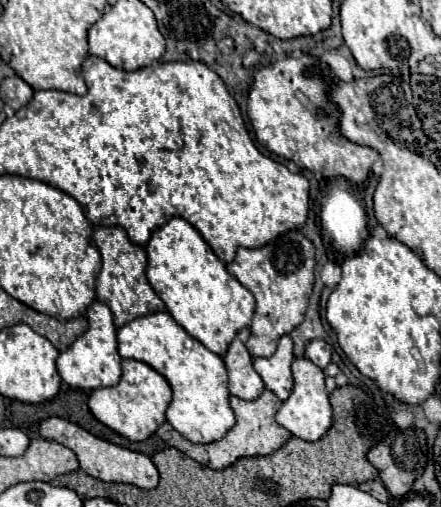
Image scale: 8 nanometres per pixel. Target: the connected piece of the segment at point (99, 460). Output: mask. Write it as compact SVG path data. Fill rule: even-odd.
M47 418L39 426L39 434L45 440L53 440L53 442L59 442L59 444L71 448L79 458L81 470L87 472L93 478L99 478L103 482L133 484L133 486L139 486L139 488L155 488L159 484L159 472L157 472L157 468L155 468L155 464L153 464L153 460L149 456L145 456L141 452L121 448L121 446L115 446L115 444L111 444L107 440L101 440L101 438L89 434L87 430L83 430L81 426L77 426L77 424L69 422L69 420Z

